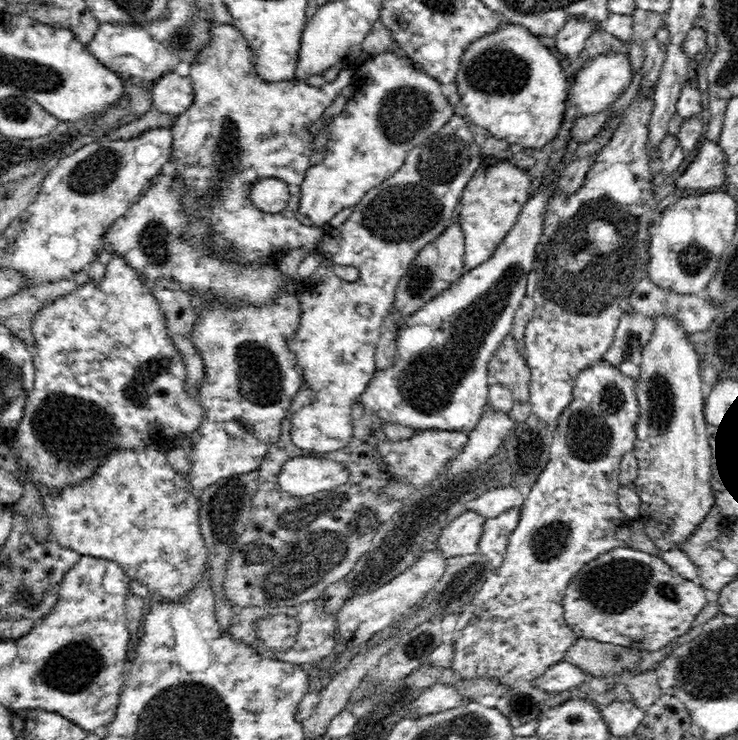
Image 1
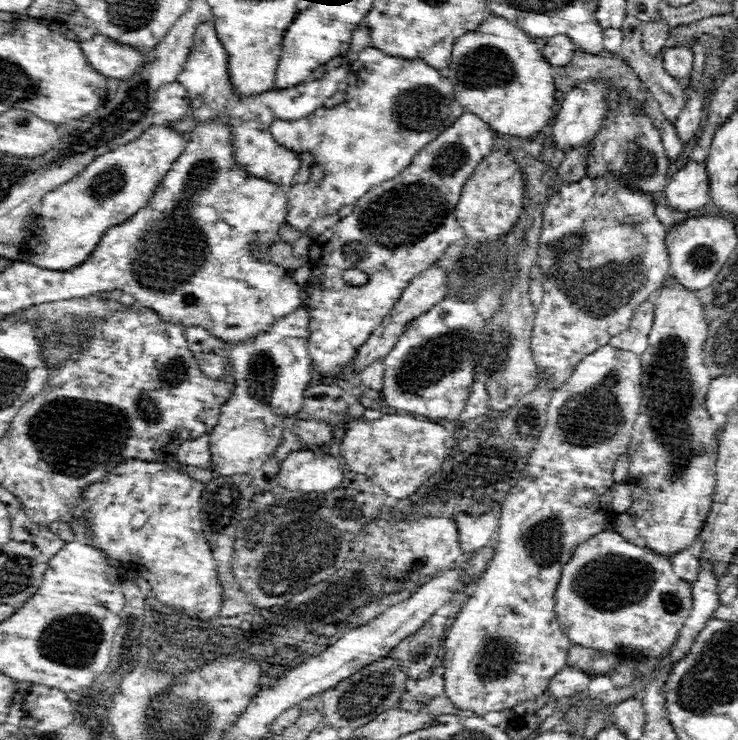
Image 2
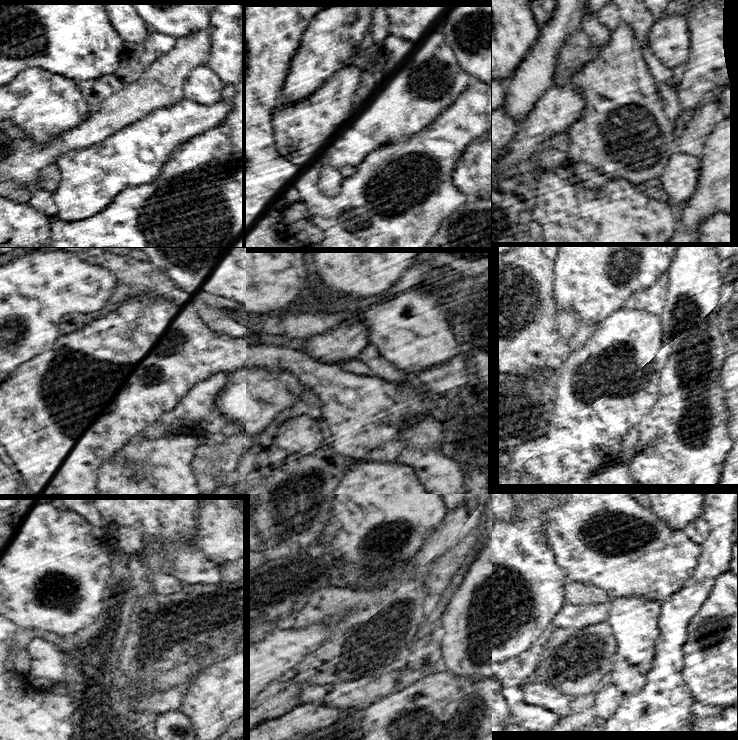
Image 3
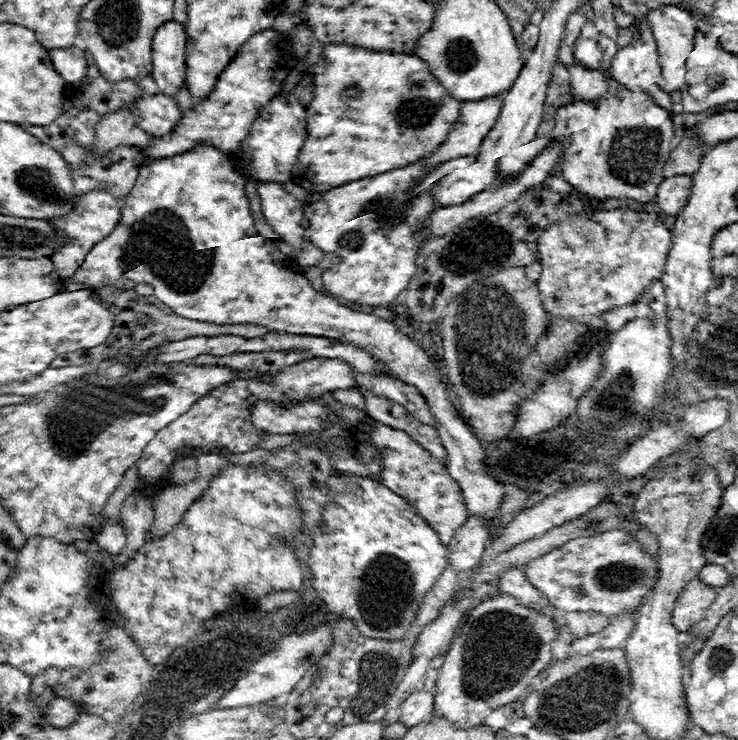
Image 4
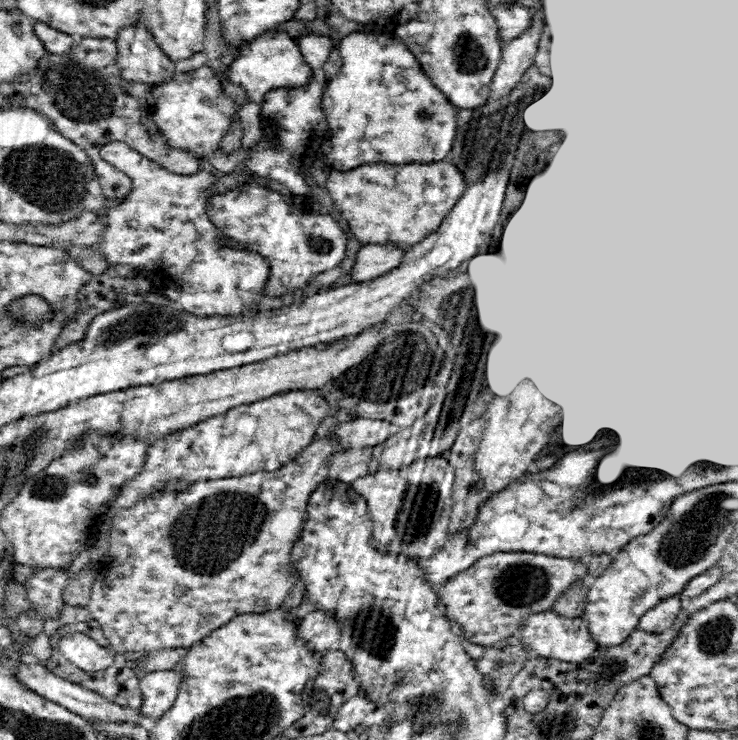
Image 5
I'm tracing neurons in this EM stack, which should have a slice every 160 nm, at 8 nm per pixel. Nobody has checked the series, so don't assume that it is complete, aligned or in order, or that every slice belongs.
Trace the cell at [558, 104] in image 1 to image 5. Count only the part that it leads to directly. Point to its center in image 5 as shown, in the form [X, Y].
[456, 39]

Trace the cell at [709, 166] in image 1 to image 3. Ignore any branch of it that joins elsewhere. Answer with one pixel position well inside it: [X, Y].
[680, 180]

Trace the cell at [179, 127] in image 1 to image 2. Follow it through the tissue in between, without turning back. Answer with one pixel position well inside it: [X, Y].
[206, 76]

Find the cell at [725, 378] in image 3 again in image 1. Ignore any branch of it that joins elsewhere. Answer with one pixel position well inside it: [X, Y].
[723, 403]

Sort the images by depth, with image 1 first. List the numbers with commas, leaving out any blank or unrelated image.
1, 2, 3, 4, 5

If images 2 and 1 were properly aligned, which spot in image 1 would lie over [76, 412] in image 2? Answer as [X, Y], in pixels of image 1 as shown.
[71, 409]

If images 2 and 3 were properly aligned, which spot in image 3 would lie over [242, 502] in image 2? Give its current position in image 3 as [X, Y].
[236, 462]

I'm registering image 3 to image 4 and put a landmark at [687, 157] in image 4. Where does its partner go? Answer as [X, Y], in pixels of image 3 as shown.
[685, 144]

